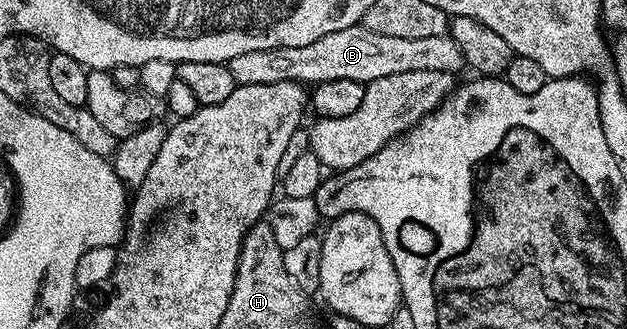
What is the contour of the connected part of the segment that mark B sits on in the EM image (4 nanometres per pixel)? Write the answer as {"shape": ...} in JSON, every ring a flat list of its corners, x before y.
{"shape":[[364,23,343,27,343,31,331,31,331,35,323,35,323,39,307,43,307,47,275,47,267,51,243,51,243,55,235,55,235,59,231,59,227,64,238,85,299,81,309,87,331,79,355,79,368,83,375,79,383,79,387,75,403,75,403,71,443,71,457,75,460,74,460,69,466,68,463,51,459,51,459,43,455,43,455,39,448,33,431,35,424,39,398,39,395,35,379,35,379,31,371,31]]}

